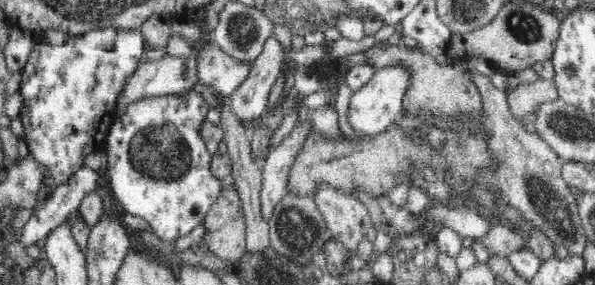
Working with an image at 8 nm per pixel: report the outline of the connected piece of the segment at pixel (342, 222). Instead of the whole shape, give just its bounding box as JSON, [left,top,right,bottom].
[312,184,378,261]

